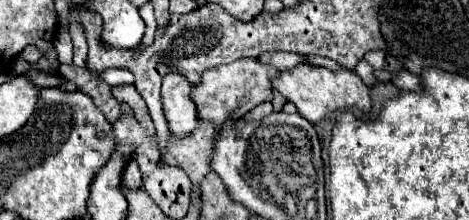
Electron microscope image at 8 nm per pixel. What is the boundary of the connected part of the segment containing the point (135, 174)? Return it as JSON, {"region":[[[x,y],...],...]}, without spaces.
{"region":[[[131,156],[123,168],[123,180],[125,184],[129,186],[139,186],[141,184],[141,172],[139,172],[139,166],[137,166],[137,158]]]}

